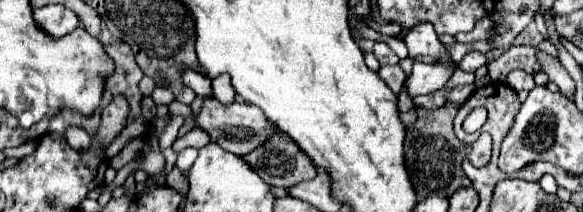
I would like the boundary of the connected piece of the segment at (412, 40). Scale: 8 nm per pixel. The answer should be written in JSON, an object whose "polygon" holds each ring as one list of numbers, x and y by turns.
{"polygon":[[426,21,408,29,408,33,404,37,404,43,406,43,410,55,414,55,414,57,416,55,428,55,434,61,448,59,448,53,444,49,444,45,438,41,438,35,436,35,434,27]]}

